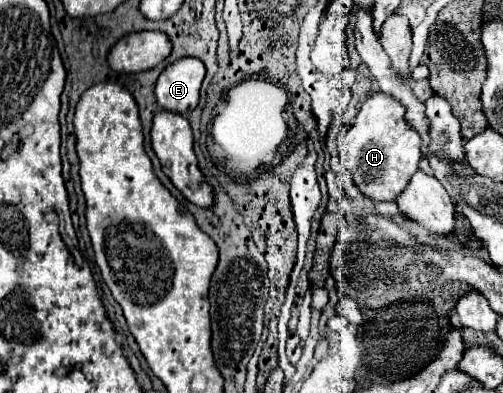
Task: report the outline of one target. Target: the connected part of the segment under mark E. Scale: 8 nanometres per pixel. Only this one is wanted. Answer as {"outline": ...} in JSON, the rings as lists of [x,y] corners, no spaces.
{"outline":[[[181,57],[159,75],[155,97],[161,109],[189,113],[199,103],[199,89],[205,79],[205,65],[195,57]]]}

